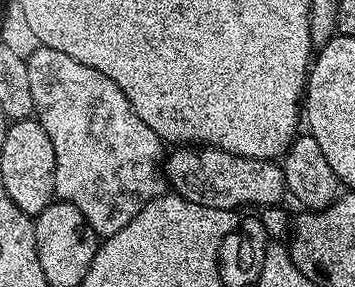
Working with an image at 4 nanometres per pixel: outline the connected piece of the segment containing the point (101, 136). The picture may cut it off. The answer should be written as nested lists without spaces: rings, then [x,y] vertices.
[[[40,45],[34,46],[34,48],[33,52],[28,52],[25,64],[27,65],[27,77],[31,84],[33,115],[41,122],[43,129],[47,129],[47,137],[51,137],[51,145],[55,148],[55,161],[57,164],[55,165],[54,196],[60,202],[75,205],[75,209],[79,209],[79,213],[83,213],[83,217],[87,217],[87,225],[91,225],[91,229],[98,237],[119,233],[119,229],[123,229],[123,225],[127,225],[127,221],[131,221],[131,218],[137,216],[146,204],[166,194],[167,180],[163,166],[165,159],[163,141],[135,113],[131,101],[127,101],[123,89],[119,89],[119,85],[115,85],[115,81],[111,81],[111,77],[103,77],[103,73],[99,73],[99,69],[91,69],[91,65],[83,65],[83,61],[75,61],[75,57],[67,57],[67,53],[59,53],[59,49],[51,49],[50,47],[42,47]]]

